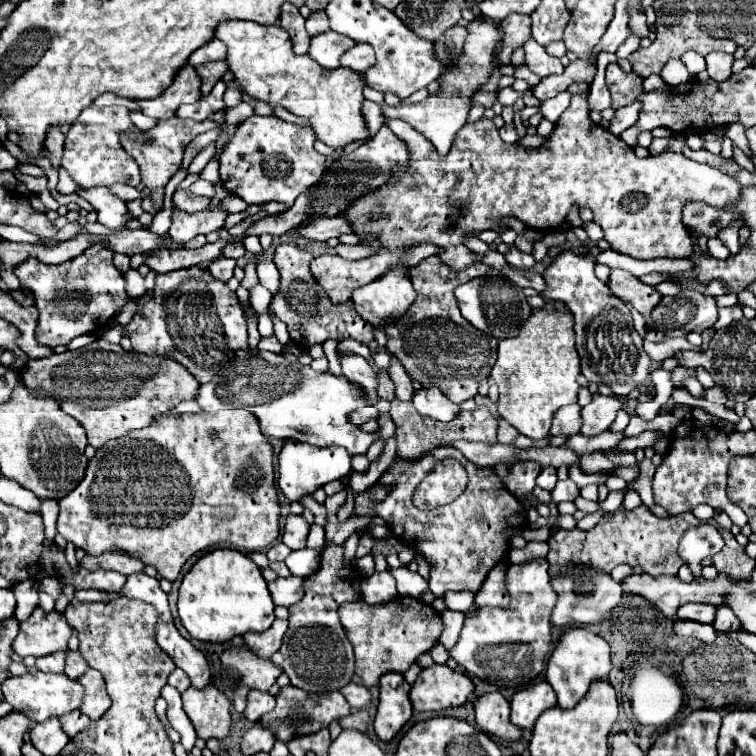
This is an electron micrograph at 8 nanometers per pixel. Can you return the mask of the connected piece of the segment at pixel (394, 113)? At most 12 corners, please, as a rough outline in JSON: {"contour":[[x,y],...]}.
{"contour":[[475,19],[441,93],[419,103],[383,105],[447,153],[465,125],[471,95],[497,67],[501,35]]}

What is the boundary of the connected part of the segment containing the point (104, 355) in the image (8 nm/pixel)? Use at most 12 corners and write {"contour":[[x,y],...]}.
{"contour":[[101,339],[29,359],[95,449],[195,399],[173,359]]}

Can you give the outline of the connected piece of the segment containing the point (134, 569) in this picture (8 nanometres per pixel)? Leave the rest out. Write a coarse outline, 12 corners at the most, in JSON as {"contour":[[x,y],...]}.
{"contour":[[101,555],[81,559],[87,571],[111,569],[123,575],[143,571],[139,559],[127,555]]}

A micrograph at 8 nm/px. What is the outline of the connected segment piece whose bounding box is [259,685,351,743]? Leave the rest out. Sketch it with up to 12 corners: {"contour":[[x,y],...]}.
{"contour":[[281,687],[259,723],[289,743],[351,713],[341,691]]}

